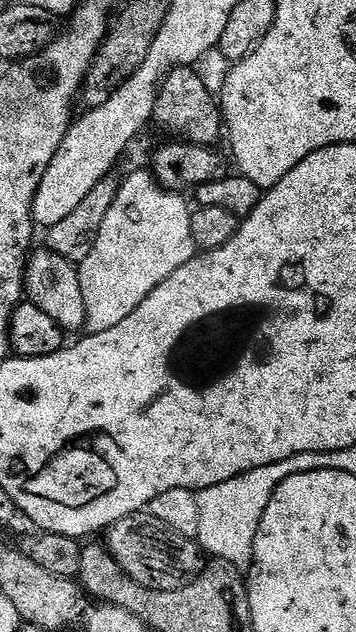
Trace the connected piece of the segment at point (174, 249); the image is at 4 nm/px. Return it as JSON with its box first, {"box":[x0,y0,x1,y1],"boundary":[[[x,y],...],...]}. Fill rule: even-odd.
{"box":[77,170,198,333],"boundary":[[[149,170],[133,172],[121,180],[117,197],[111,202],[111,208],[107,210],[107,216],[103,218],[101,229],[95,238],[95,246],[77,268],[79,286],[83,290],[83,306],[87,306],[86,333],[102,332],[111,330],[111,326],[119,326],[119,322],[123,322],[127,314],[135,311],[139,302],[143,302],[143,298],[147,298],[155,286],[167,282],[167,278],[171,278],[179,266],[191,262],[198,255],[195,238],[191,238],[193,212],[185,205],[185,199],[184,195],[168,192],[161,187]]]}

